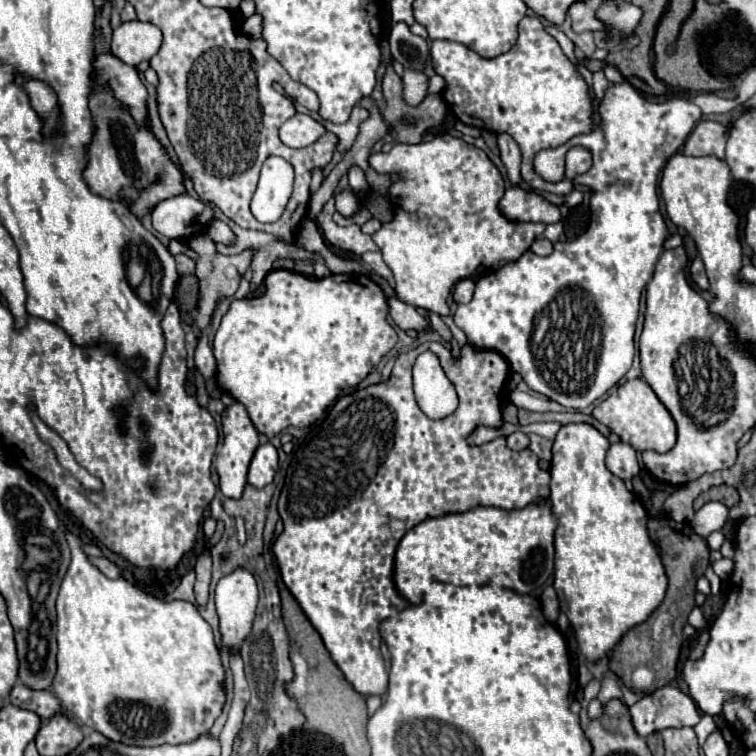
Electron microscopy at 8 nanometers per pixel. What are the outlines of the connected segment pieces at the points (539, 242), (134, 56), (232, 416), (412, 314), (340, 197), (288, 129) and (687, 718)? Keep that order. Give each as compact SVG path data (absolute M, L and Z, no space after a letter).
M537 238L533 244L531 244L531 250L539 256L547 256L553 252L553 244L547 240L547 238Z
M123 22L113 30L111 52L129 66L139 66L143 60L151 60L161 46L161 30L149 22Z
M239 402L231 404L227 408L227 412L223 414L223 432L225 432L225 440L223 440L223 446L217 454L217 460L215 460L215 468L217 468L217 474L219 474L219 488L221 492L227 496L227 498L235 498L239 500L241 494L243 494L243 488L247 484L247 468L249 468L249 462L259 446L259 434L253 426L253 422L249 420L247 416L247 410L245 406L241 406Z
M389 298L387 304L389 304L389 316L401 330L417 330L419 332L419 330L427 328L427 322L421 318L421 314L413 306L407 306L407 304L399 302L397 298Z
M345 188L335 194L335 208L343 218L351 218L361 210L359 194L353 188Z
M295 114L279 128L281 142L291 148L305 148L313 144L317 138L321 138L323 134L325 134L323 124L319 124L307 114Z
M665 686L643 696L629 708L629 714L635 732L643 738L669 726L695 726L701 718L693 698L675 686Z

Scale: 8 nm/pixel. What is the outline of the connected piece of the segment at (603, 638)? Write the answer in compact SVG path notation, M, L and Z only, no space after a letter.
M567 424L567 426L561 426L561 430L557 432L557 438L553 444L553 460L551 460L551 496L549 498L553 502L553 514L559 518L559 526L555 530L555 584L553 586L557 590L557 600L559 600L561 610L567 614L567 618L571 620L571 624L575 628L579 650L589 662L597 662L601 658L607 658L613 652L615 644L621 640L621 636L631 626L641 624L649 618L649 614L661 604L665 590L667 590L667 576L665 576L661 558L657 554L657 546L651 542L651 538L647 534L647 512L645 512L641 500L623 486L623 480L613 476L607 470L607 466L605 466L607 448L609 448L609 440L603 434L599 434L593 426L589 426L589 424Z

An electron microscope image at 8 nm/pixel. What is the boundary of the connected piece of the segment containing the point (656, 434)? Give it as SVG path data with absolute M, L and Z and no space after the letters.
M641 378L629 380L621 388L617 388L609 398L605 398L593 410L593 418L597 418L611 432L615 432L623 442L631 444L639 452L653 450L665 454L675 446L675 436L677 436L675 422L667 412L667 408L661 404L661 400L655 396L655 392L649 388L649 384Z

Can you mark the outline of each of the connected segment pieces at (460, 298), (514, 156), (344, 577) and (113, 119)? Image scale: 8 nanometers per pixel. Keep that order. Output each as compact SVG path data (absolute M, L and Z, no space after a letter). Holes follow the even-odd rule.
M465 278L465 280L457 282L457 286L455 286L455 290L453 290L455 302L457 302L457 304L467 304L467 302L471 302L473 290L475 290L475 282L473 282L473 280Z
M497 134L497 144L501 150L501 162L507 168L507 178L513 186L517 186L521 182L521 150L515 144L515 140L507 134Z
M423 342L395 360L387 382L339 398L293 454L279 496L279 514L285 530L275 540L273 554L285 586L323 638L333 662L347 682L365 698L387 694L387 670L379 650L379 624L391 614L409 608L409 602L397 592L393 582L395 550L405 532L433 516L465 512L475 506L513 510L531 504L539 496L549 496L549 472L541 470L539 464L535 466L537 456L531 450L513 452L507 448L505 438L497 438L477 448L467 444L469 434L477 426L499 426L499 420L503 420L499 392L507 374L509 368L497 352L475 350L467 344L461 360L453 362L449 348L439 342ZM425 350L437 354L447 378L459 394L459 410L443 420L427 418L413 396L411 366Z
M97 86L97 90L89 96L89 108L93 116L93 144L89 146L89 164L85 168L85 182L87 186L109 200L121 200L117 192L125 186L135 186L141 190L141 196L129 210L137 216L149 212L149 208L157 206L157 202L171 198L175 194L183 194L183 176L177 166L171 162L167 152L163 150L161 142L147 130L135 126L131 114L117 102L117 98L109 92L107 86ZM161 176L161 182L155 178Z

